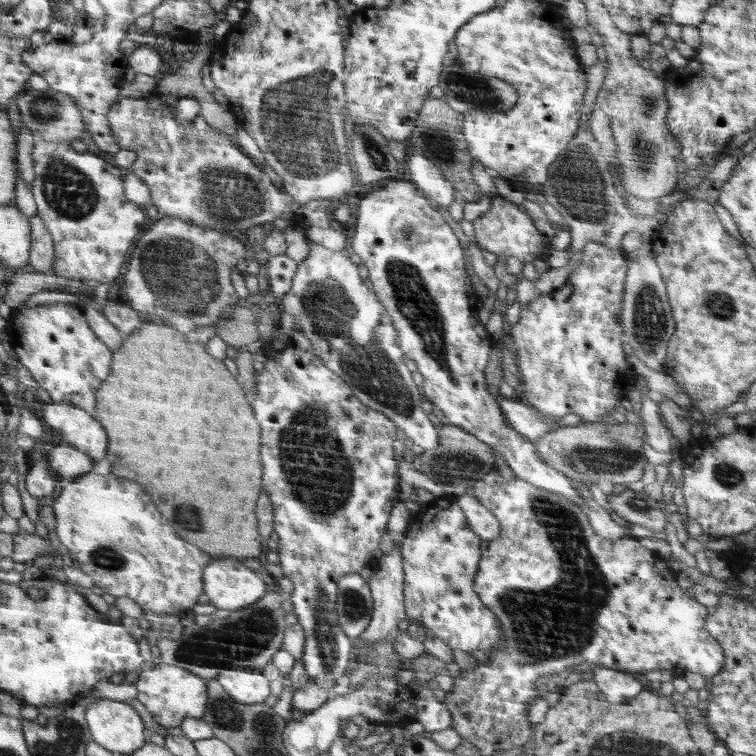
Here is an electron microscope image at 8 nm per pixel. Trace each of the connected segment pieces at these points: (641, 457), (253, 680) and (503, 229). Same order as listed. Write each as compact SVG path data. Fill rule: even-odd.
M627 421L610 424L580 422L578 426L566 426L548 431L533 443L536 455L547 466L558 470L578 484L586 482L630 484L642 479L647 458L642 449L644 427L639 428Z
M226 667L217 671L215 679L236 702L248 705L264 703L270 696L267 676L252 672L252 668Z
M499 195L491 198L489 210L473 220L472 224L476 242L482 251L494 253L498 257L516 257L524 263L533 262L536 258L543 260L548 258L552 230L532 217L528 210L520 210L520 206L516 202L508 201L508 198Z

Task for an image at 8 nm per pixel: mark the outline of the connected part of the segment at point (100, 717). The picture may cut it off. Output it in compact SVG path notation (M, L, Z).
M98 699L87 711L94 741L116 754L132 754L144 745L144 724L140 712L131 705L112 699Z

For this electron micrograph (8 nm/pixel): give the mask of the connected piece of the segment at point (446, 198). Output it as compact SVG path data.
M421 150L420 152L409 152L408 156L410 158L406 159L405 164L412 176L412 182L424 194L428 194L428 198L432 198L434 203L442 208L450 206L455 201L455 187L447 178L444 178L437 163L430 162Z

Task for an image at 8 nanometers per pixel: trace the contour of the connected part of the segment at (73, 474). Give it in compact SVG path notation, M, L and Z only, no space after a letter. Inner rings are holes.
M60 442L56 449L47 451L51 465L56 472L60 472L66 480L76 480L88 473L92 473L96 463L86 452Z

